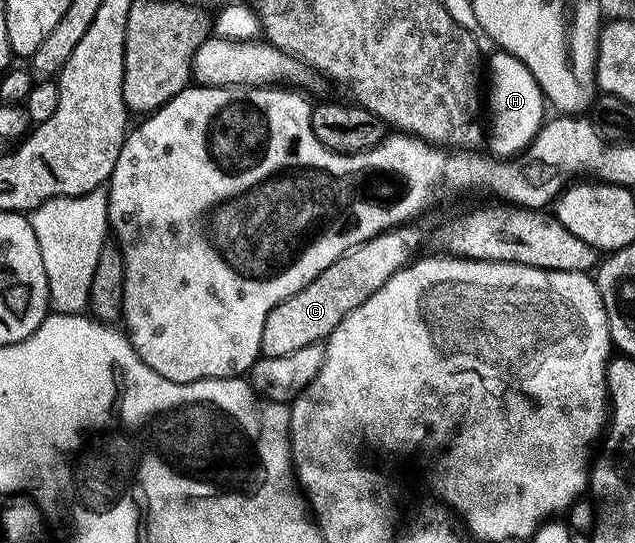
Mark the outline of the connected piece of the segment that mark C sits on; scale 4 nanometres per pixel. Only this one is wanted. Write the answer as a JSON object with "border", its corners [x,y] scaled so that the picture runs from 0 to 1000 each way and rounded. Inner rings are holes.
{"border":[[[654,414],[625,416],[609,429],[594,429],[581,444],[572,444],[540,466],[513,499],[507,499],[468,540],[438,558],[419,580],[419,602],[413,602],[409,646],[414,656],[457,654],[469,639],[509,630],[545,587],[557,565],[564,565],[614,514],[627,497],[650,479],[649,468],[665,444],[663,425]]]}

